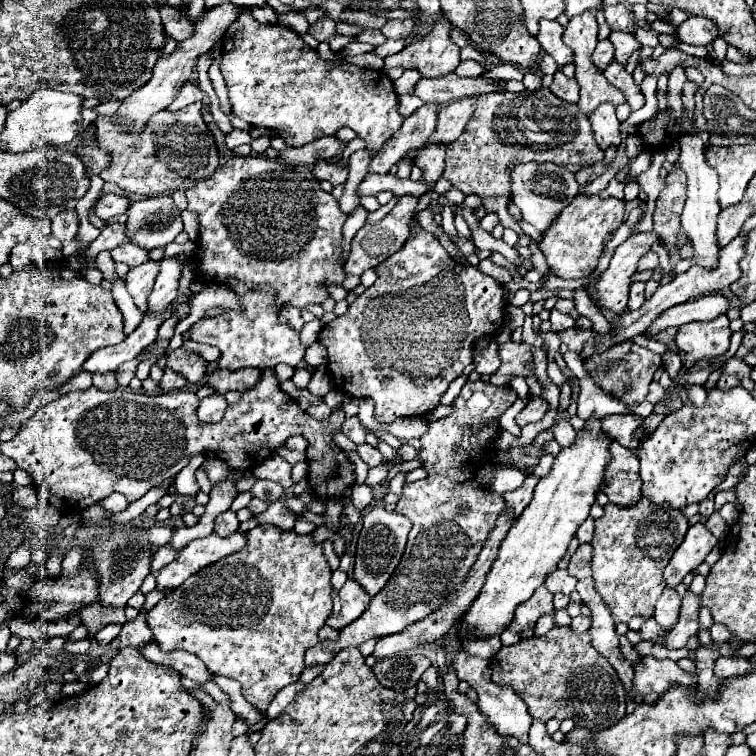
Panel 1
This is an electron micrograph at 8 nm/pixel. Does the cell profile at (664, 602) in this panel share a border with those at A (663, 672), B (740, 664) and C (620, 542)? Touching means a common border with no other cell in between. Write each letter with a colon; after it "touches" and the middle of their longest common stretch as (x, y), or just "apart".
A: apart
B: apart
C: touches (656, 601)

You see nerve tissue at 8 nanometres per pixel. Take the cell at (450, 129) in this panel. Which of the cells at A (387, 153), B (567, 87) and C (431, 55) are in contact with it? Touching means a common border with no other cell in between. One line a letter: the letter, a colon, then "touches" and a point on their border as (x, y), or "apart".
A: touches (436, 125)
B: apart
C: apart

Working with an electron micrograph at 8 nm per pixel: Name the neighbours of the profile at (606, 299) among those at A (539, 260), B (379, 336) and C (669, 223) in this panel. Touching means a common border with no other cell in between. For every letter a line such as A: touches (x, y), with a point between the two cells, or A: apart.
A: apart
B: apart
C: touches (656, 235)

